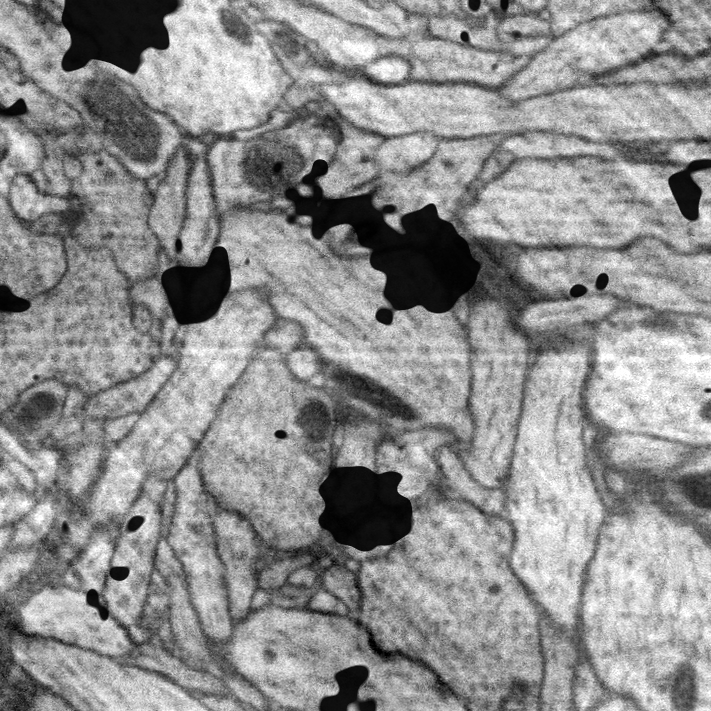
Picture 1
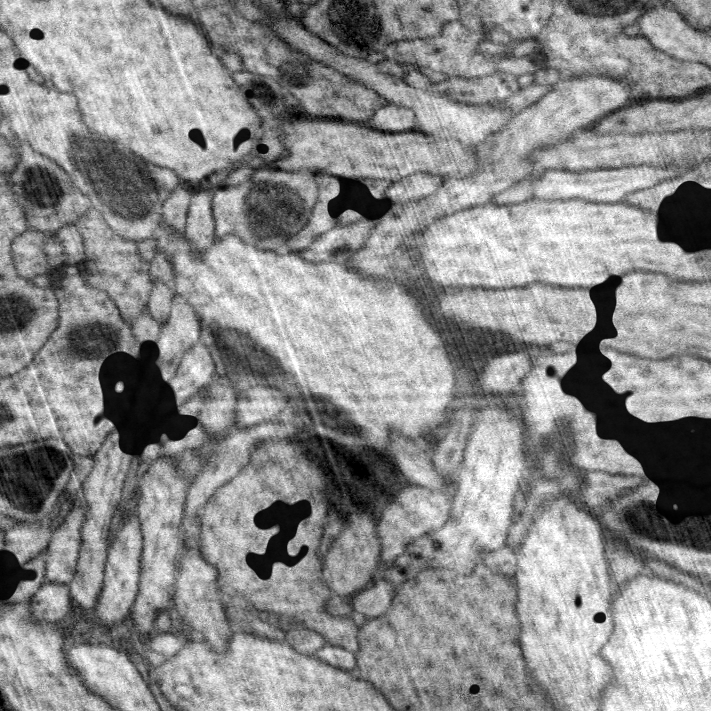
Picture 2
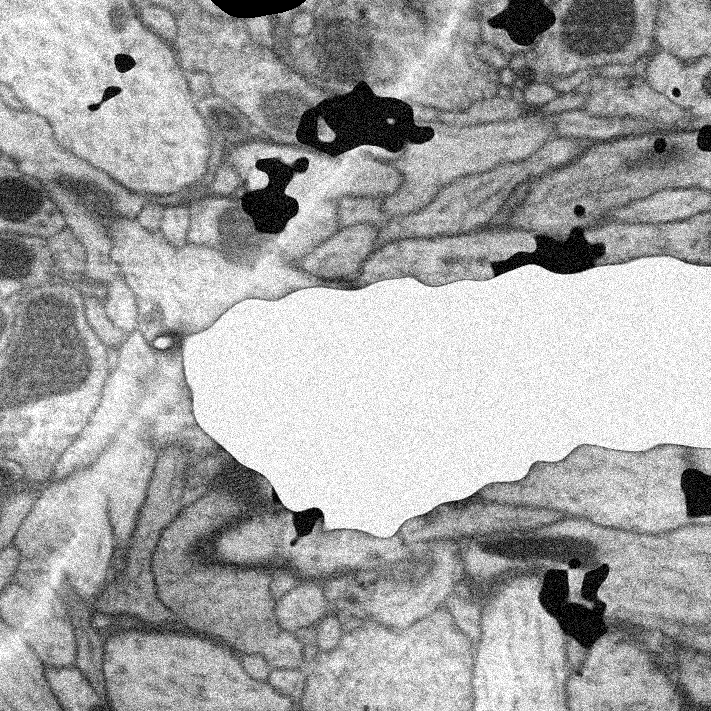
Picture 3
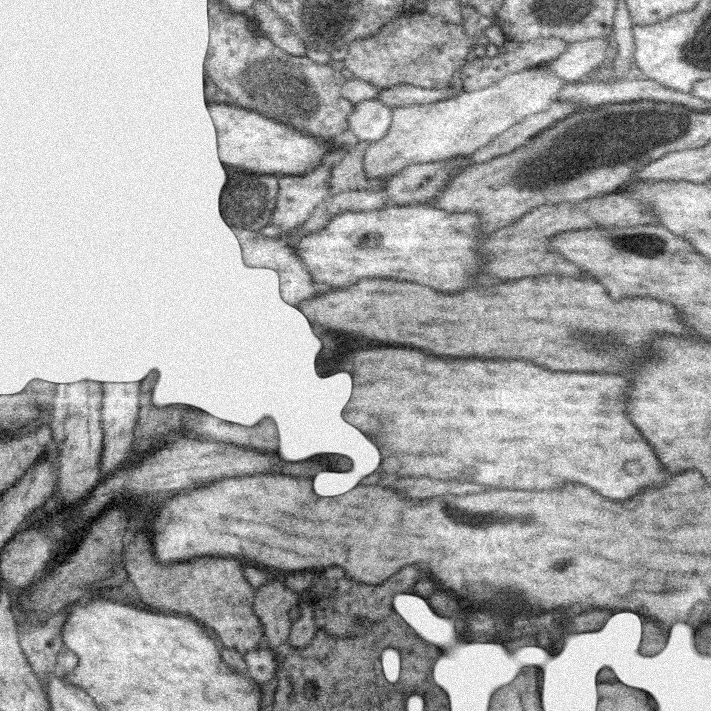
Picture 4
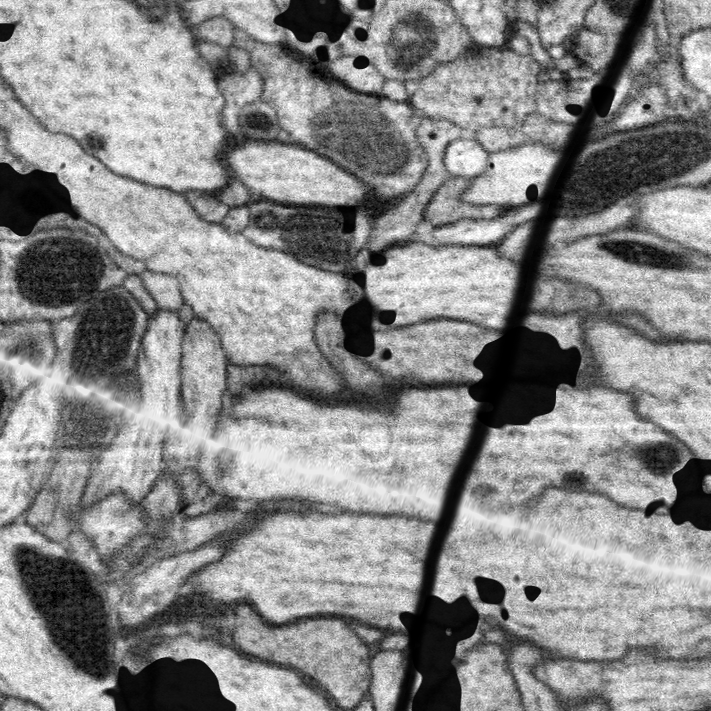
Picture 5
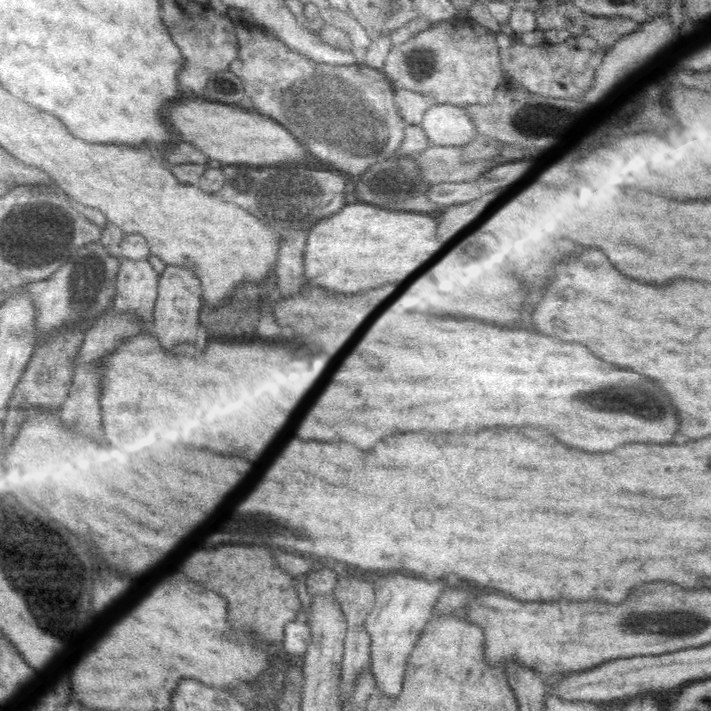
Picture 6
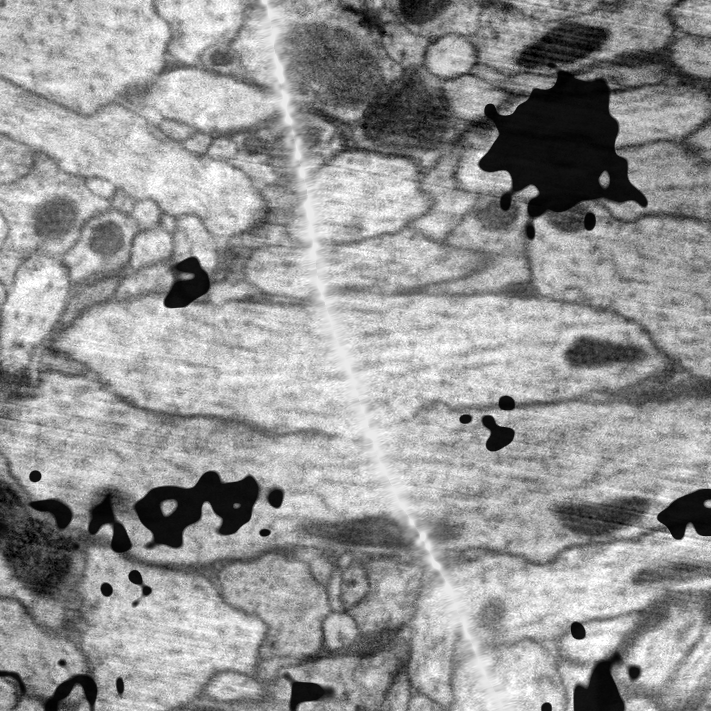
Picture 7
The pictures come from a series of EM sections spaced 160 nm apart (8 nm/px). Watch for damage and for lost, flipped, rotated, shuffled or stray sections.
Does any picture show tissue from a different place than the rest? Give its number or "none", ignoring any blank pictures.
none

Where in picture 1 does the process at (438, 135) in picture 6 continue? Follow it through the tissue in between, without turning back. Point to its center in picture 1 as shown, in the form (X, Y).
(394, 70)

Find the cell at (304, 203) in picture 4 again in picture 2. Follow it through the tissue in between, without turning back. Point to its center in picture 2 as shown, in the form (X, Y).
(333, 190)

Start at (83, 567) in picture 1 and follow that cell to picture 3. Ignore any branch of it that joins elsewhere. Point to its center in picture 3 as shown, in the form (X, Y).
(93, 544)

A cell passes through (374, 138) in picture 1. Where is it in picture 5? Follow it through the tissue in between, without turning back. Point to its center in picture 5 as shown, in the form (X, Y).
(447, 206)

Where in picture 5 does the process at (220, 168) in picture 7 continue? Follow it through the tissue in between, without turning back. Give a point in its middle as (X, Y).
(260, 301)

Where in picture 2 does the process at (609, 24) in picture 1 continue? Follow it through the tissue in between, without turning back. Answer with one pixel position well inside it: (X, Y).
(504, 160)

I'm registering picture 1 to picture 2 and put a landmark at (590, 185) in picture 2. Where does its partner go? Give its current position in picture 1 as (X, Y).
(596, 142)

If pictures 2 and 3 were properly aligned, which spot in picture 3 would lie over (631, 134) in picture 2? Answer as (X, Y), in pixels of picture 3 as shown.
(615, 174)

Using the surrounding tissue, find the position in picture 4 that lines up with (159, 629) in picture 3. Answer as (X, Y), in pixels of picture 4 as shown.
(139, 613)

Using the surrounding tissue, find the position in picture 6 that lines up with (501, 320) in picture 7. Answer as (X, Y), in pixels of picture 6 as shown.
(481, 353)

